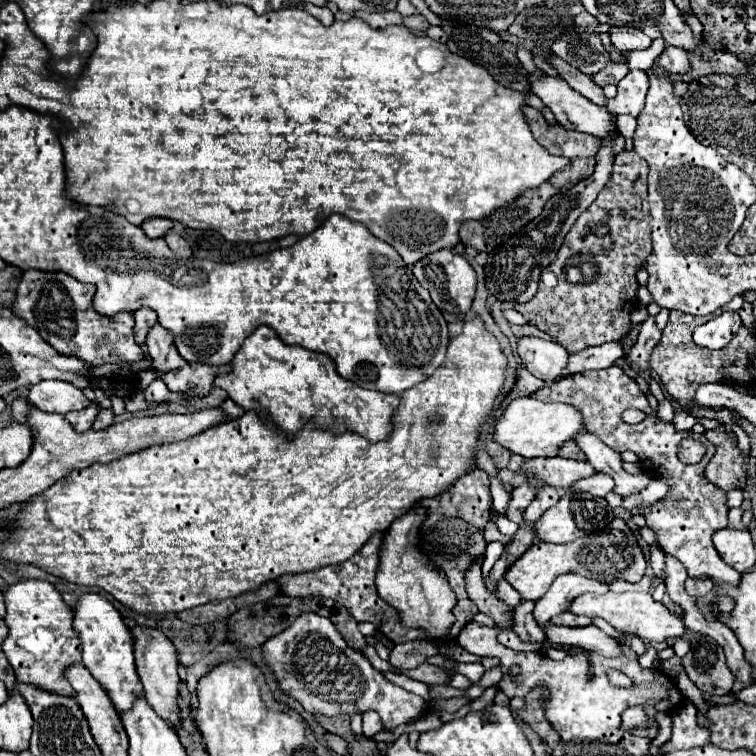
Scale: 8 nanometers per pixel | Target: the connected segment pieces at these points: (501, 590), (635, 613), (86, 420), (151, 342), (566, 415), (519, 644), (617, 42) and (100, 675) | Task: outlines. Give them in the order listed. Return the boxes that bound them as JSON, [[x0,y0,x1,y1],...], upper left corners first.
[[496,579,522,611],[568,592,686,640],[64,404,98,432],[146,324,186,372],[492,398,584,458],[500,630,542,652],[608,28,652,52],[74,594,144,714]]

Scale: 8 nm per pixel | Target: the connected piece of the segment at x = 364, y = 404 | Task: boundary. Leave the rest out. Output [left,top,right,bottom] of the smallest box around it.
[216,326,400,442]

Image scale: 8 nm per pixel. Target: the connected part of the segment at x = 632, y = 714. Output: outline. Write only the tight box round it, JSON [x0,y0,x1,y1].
[622,706,658,738]

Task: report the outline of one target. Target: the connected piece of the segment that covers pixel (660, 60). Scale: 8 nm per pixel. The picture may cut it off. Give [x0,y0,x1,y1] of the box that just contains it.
[656,46,690,72]

